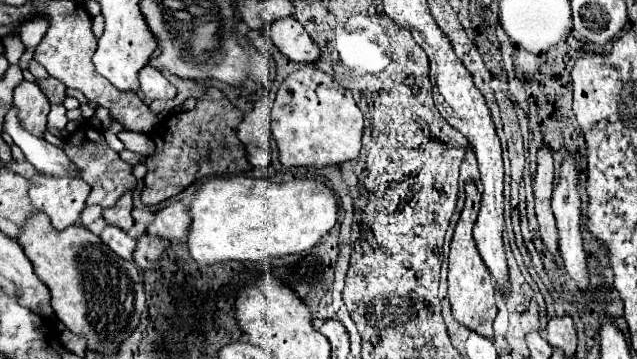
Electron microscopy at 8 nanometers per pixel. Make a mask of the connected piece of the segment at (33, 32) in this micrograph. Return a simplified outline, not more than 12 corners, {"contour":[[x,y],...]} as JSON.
{"contour":[[34,17],[20,27],[26,47],[34,49],[48,31],[46,18]]}

